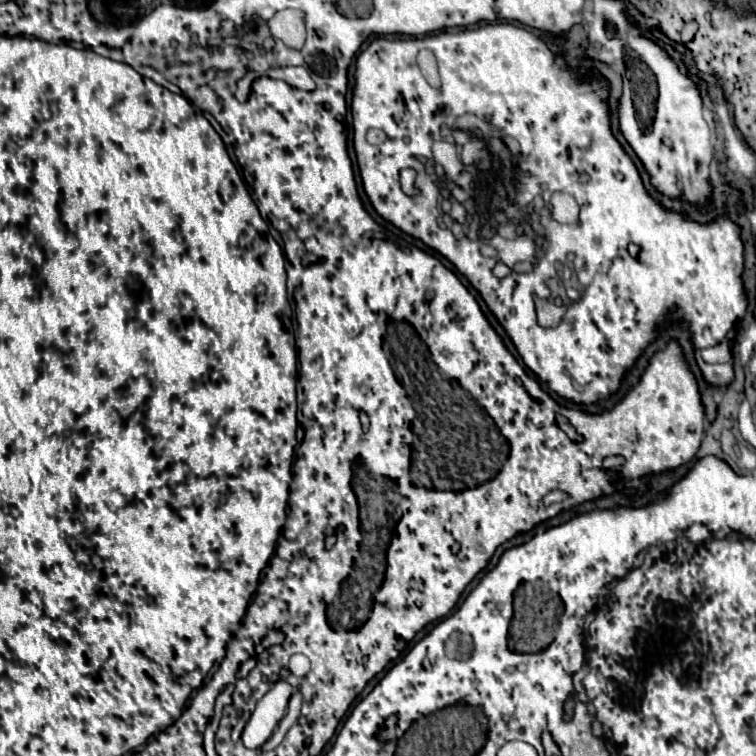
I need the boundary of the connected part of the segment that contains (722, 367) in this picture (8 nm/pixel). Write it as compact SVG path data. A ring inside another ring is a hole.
M695 352L695 360L697 360L697 366L699 366L705 382L711 388L727 388L733 382L733 364L707 364L707 362L701 362L697 352Z

